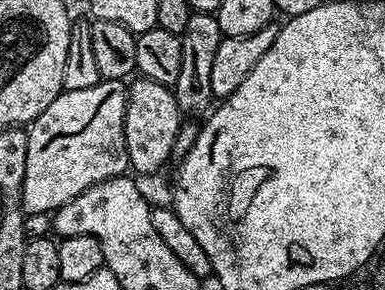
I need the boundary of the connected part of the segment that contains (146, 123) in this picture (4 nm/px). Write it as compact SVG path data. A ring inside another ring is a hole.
M137 78L128 85L127 91L129 97L125 111L125 149L129 155L129 168L137 171L138 177L149 176L152 172L159 171L165 163L170 163L172 146L179 133L183 113L170 85Z

